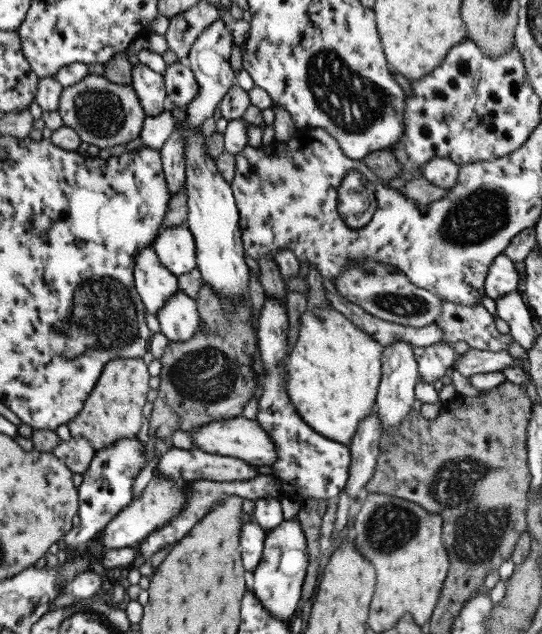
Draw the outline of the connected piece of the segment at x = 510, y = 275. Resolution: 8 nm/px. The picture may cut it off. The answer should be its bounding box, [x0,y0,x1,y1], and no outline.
[484,254,519,301]

